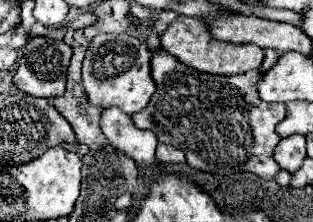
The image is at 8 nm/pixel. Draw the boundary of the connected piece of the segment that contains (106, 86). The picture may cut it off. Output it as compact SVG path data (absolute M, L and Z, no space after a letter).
M98 34L82 62L82 84L92 106L116 106L126 114L146 108L156 86L150 76L150 50L144 42L130 34Z

